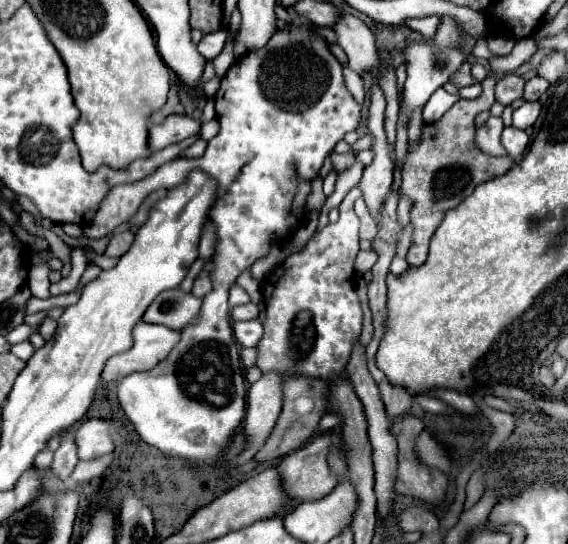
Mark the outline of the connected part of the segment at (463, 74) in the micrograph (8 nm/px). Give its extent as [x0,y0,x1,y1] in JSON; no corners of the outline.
[450,62,474,88]

